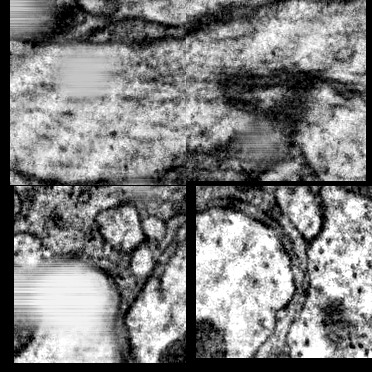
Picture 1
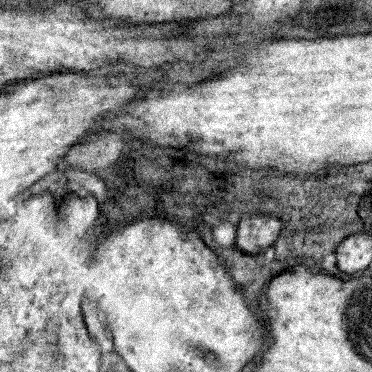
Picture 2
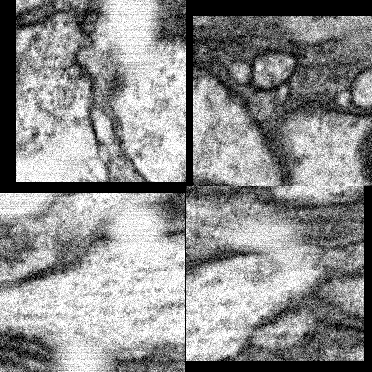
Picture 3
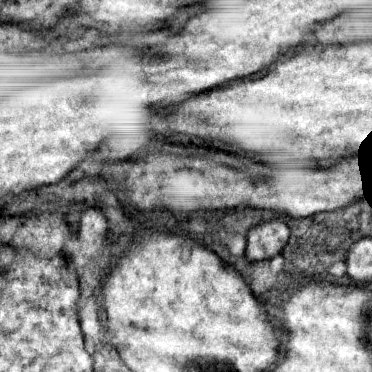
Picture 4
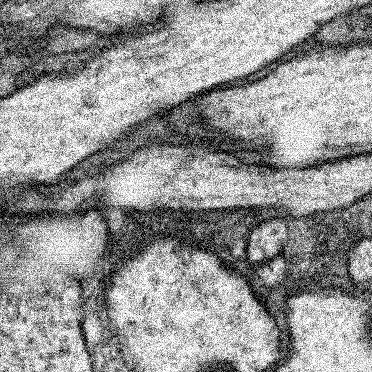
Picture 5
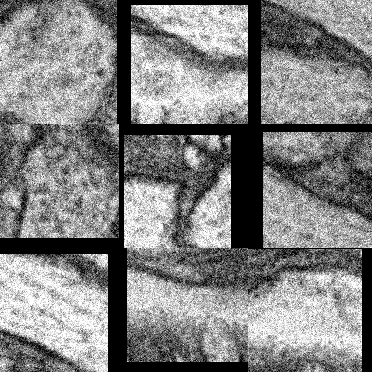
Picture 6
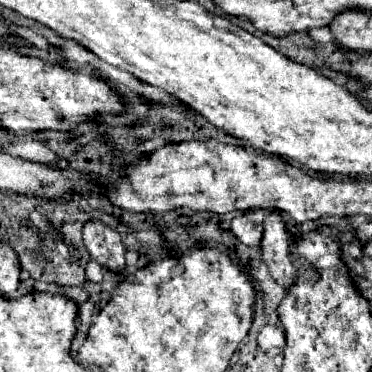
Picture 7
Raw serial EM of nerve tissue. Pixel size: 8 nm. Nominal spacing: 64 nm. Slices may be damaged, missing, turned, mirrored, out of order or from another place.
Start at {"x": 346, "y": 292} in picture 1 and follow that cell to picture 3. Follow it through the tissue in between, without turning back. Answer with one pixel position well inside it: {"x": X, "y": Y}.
{"x": 41, "y": 129}

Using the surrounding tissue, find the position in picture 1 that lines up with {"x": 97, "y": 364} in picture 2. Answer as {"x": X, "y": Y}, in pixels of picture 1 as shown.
{"x": 290, "y": 343}

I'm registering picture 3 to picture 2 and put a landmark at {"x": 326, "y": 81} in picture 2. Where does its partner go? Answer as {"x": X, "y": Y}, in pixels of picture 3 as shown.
{"x": 146, "y": 279}

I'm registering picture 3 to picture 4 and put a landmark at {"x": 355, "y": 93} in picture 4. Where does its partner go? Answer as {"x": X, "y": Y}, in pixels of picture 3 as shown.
{"x": 168, "y": 285}

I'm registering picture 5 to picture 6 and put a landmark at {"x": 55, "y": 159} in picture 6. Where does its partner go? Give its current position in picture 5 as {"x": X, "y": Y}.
{"x": 53, "y": 295}

